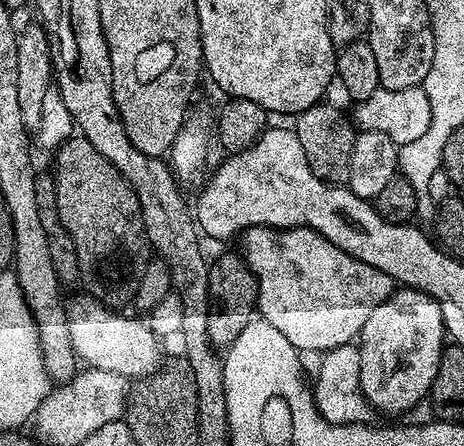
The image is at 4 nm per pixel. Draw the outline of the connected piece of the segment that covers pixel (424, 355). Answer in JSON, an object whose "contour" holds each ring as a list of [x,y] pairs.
{"contour":[[[400,287],[378,307],[362,327],[360,347],[360,392],[369,406],[380,413],[404,413],[432,392],[432,380],[438,375],[438,363],[446,344],[446,332],[439,303],[421,289]]]}

